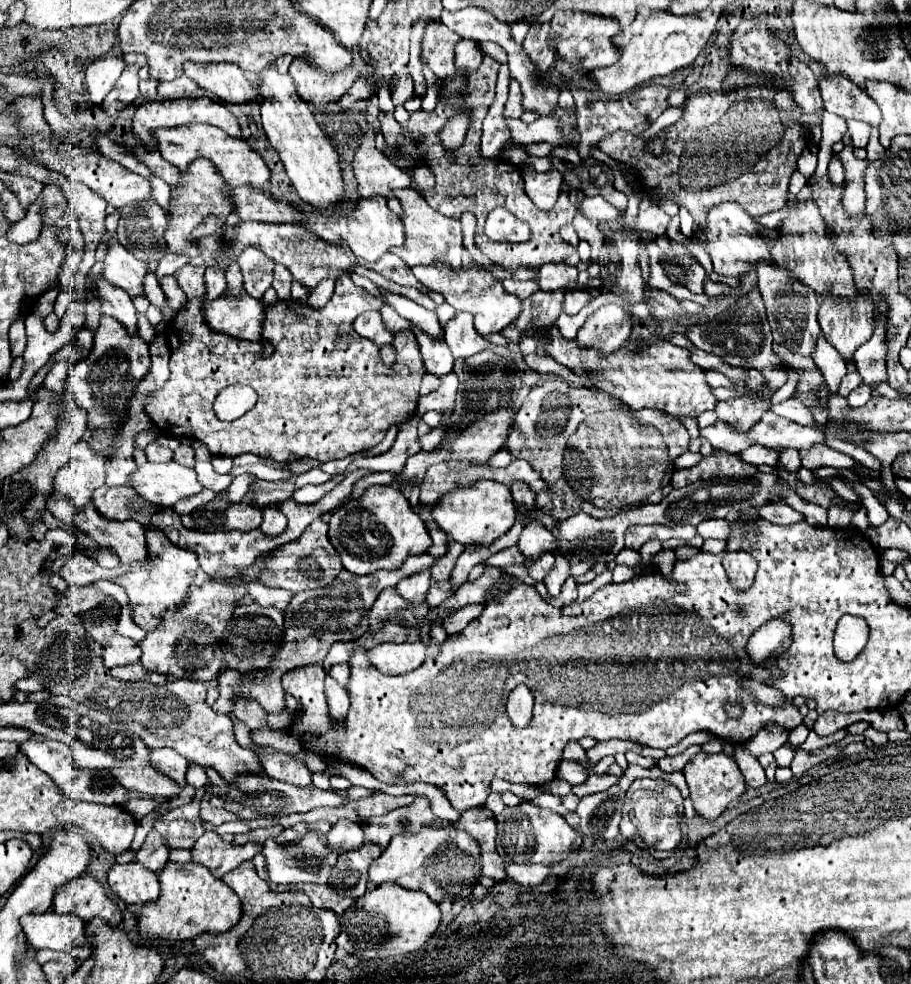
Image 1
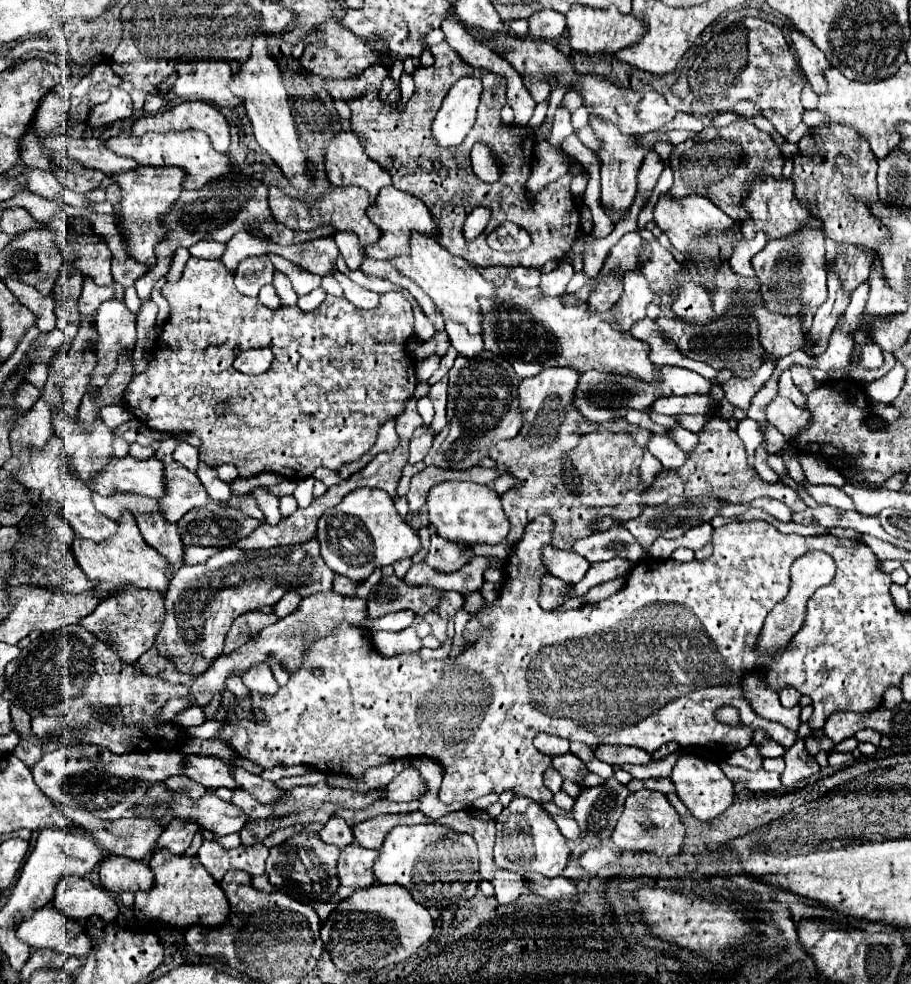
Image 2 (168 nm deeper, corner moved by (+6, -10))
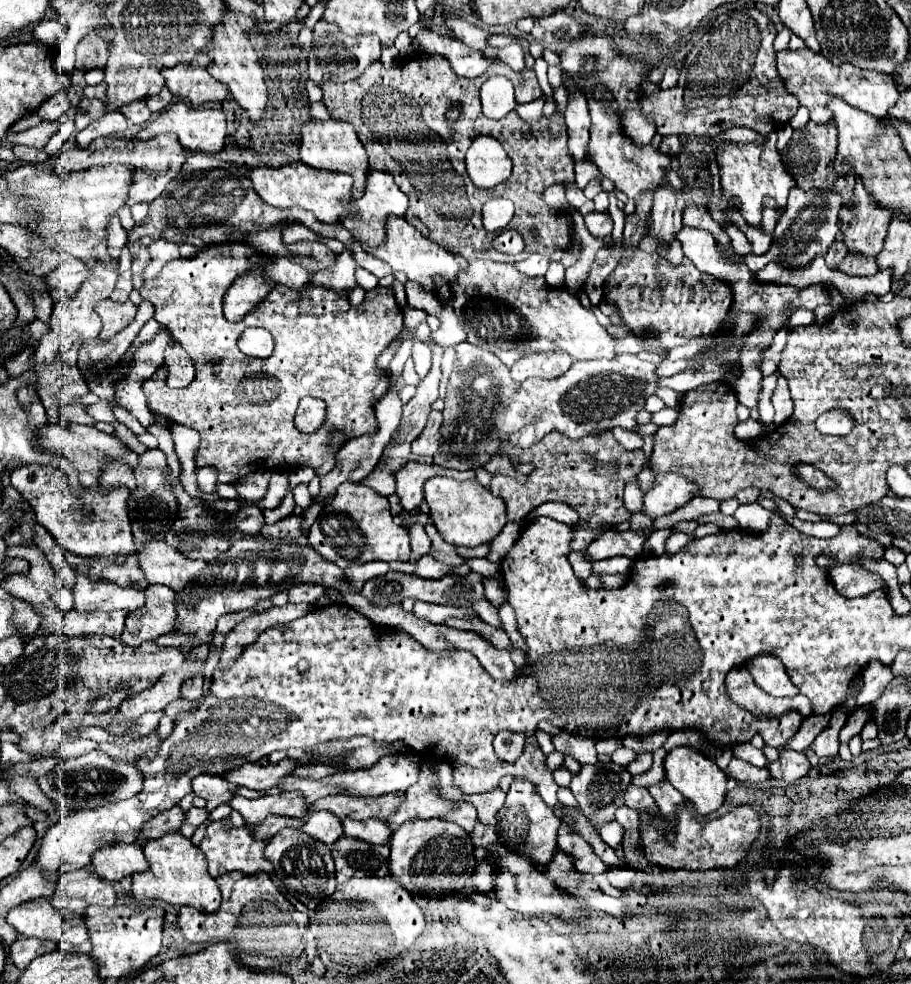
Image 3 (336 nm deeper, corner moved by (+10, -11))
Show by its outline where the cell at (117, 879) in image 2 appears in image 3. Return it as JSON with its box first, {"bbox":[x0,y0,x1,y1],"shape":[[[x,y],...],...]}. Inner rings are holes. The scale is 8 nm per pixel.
{"bbox":[92,842,148,882],"shape":[[[120,842],[114,846],[102,846],[102,850],[94,854],[92,866],[100,878],[112,882],[146,870],[148,860],[144,858],[142,846],[138,842],[132,842],[132,844]]]}

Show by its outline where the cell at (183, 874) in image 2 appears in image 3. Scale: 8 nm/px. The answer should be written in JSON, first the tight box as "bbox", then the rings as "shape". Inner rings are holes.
{"bbox":[132,832,220,914],"shape":[[[168,832],[158,840],[148,840],[144,854],[150,868],[142,874],[132,874],[132,896],[136,900],[158,898],[170,904],[190,904],[206,914],[220,908],[220,888],[208,874],[206,856],[198,846],[192,844],[190,838],[184,838],[180,832]]]}

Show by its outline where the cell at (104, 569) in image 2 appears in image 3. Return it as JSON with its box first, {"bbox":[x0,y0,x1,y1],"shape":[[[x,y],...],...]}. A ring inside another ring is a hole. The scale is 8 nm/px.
{"bbox":[10,466,136,564],"shape":[[[22,466],[22,470],[14,470],[14,474],[10,474],[10,480],[12,486],[32,504],[36,522],[50,530],[64,550],[86,558],[106,558],[118,564],[136,550],[126,508],[126,500],[130,496],[126,486],[114,486],[110,494],[100,494],[102,484],[98,482],[90,488],[80,486],[82,494],[74,496],[66,474],[62,474],[62,470],[50,470],[50,466]],[[84,506],[88,506],[90,512],[86,512]]]}

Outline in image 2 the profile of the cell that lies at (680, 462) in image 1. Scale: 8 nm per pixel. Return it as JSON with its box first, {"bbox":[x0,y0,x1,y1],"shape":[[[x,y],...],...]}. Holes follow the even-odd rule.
{"bbox":[648,435,686,469],"shape":[[[652,435],[650,443],[648,443],[648,451],[654,457],[660,459],[664,469],[680,469],[684,465],[684,461],[686,461],[686,453],[676,443],[672,443],[670,439],[660,437],[660,435]]]}

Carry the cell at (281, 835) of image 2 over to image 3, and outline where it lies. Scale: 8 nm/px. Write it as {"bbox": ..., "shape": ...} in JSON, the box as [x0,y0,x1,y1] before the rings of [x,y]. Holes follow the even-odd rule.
{"bbox":[246,814,304,840],"shape":[[[270,814],[270,818],[258,822],[258,824],[246,824],[246,828],[252,830],[252,836],[254,838],[260,838],[260,840],[270,840],[274,834],[278,834],[282,828],[300,828],[304,824],[304,820],[300,818],[282,818],[282,816],[274,816]]]}

